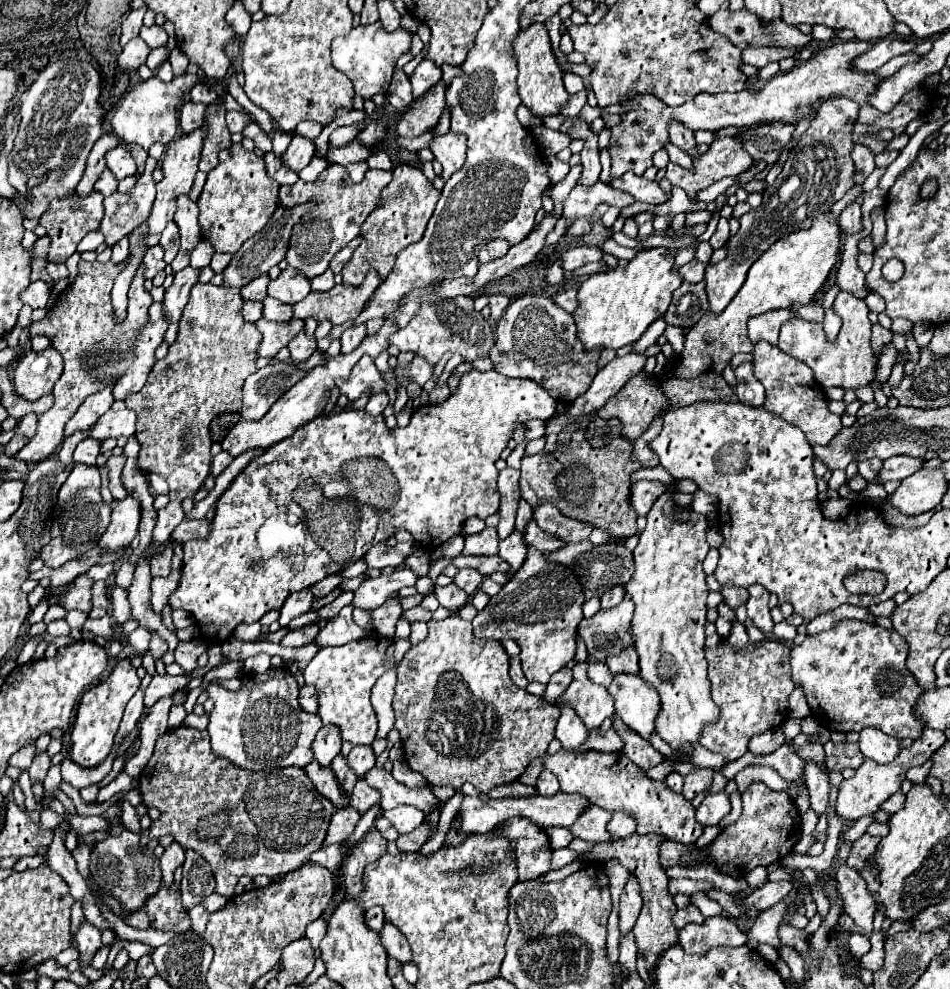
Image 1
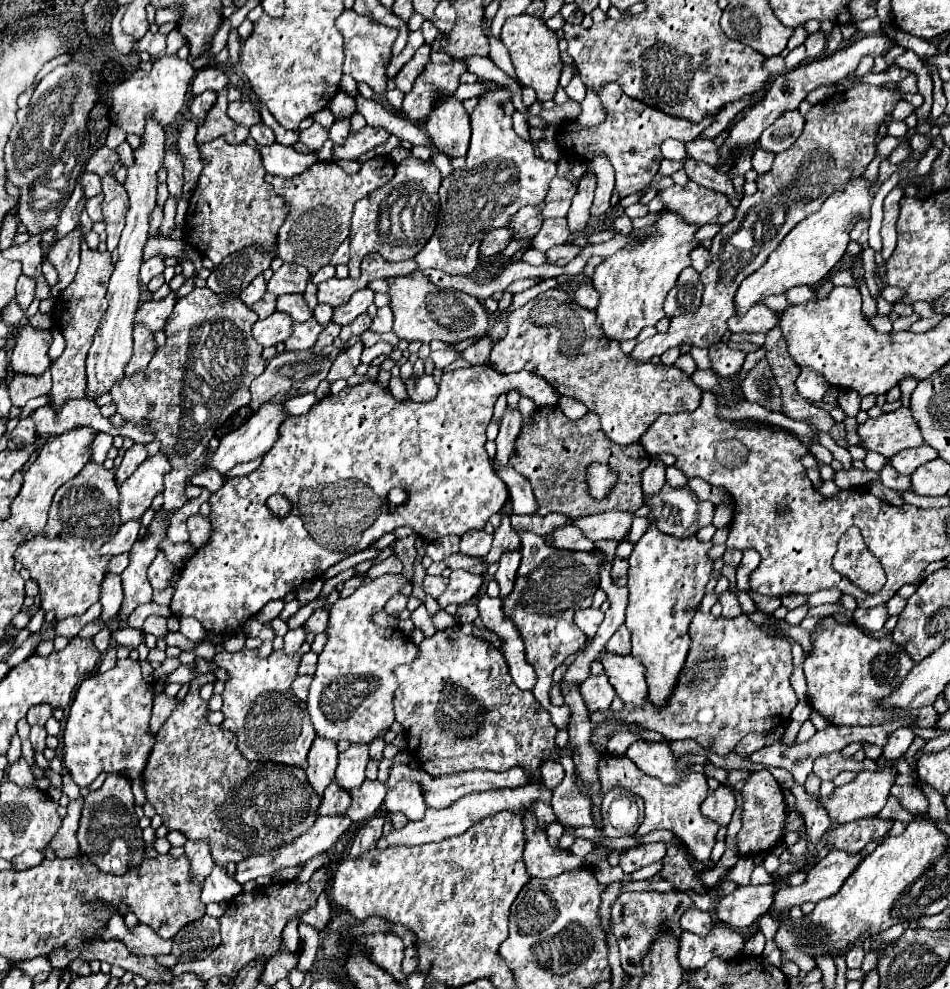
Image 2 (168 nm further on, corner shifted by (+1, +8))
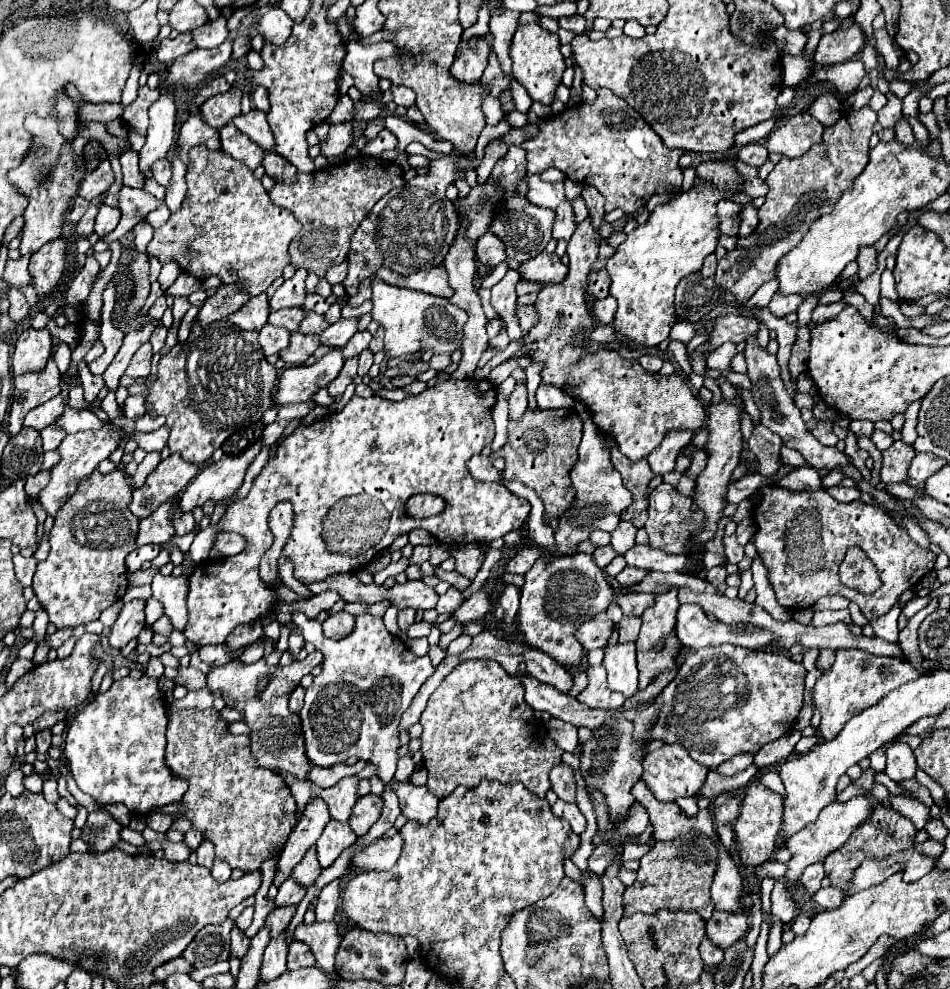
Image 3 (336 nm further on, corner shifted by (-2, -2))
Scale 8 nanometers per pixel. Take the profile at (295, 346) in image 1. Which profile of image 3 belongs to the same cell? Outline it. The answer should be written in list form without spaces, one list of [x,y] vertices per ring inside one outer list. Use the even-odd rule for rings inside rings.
[[[292,333],[290,345],[280,351],[280,359],[288,365],[302,365],[316,349],[320,347],[318,335],[304,335],[304,333]]]

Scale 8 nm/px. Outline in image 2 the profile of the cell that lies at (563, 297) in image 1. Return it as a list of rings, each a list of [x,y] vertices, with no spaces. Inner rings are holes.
[[[581,283],[579,287],[577,287],[577,291],[573,293],[573,301],[577,303],[577,305],[581,305],[583,309],[595,309],[597,307],[597,303],[599,303],[599,293],[591,287],[591,285],[587,285],[587,283]]]

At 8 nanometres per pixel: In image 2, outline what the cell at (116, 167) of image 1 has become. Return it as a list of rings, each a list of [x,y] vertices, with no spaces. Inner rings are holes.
[[[99,147],[95,153],[93,153],[93,157],[87,161],[87,165],[85,165],[85,171],[93,171],[93,173],[97,173],[97,175],[105,175],[105,173],[109,173],[111,169],[113,169],[113,165],[119,161],[119,155],[117,155],[117,151],[115,149],[109,149],[109,147]]]

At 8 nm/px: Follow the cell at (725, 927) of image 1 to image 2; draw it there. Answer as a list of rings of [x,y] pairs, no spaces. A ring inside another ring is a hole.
[[[715,923],[709,931],[709,937],[697,937],[695,933],[681,931],[681,949],[679,963],[685,971],[703,967],[713,957],[735,957],[743,951],[745,939],[739,931],[729,929],[729,925]]]

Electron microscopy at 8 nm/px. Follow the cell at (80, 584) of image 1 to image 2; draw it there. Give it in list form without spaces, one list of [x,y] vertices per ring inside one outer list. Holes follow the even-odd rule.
[[[89,461],[73,481],[57,489],[45,529],[15,551],[15,561],[21,561],[39,585],[41,607],[45,611],[53,609],[57,619],[83,615],[99,599],[109,561],[109,557],[99,555],[99,547],[109,541],[121,525],[117,505],[119,491],[115,473]]]

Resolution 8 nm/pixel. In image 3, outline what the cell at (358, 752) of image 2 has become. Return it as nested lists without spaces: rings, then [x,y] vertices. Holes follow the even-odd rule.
[[[356,775],[340,779],[330,789],[322,789],[320,799],[326,801],[332,819],[336,819],[336,821],[348,821],[348,817],[352,813],[352,807],[358,801],[356,789],[358,789],[358,777]]]

